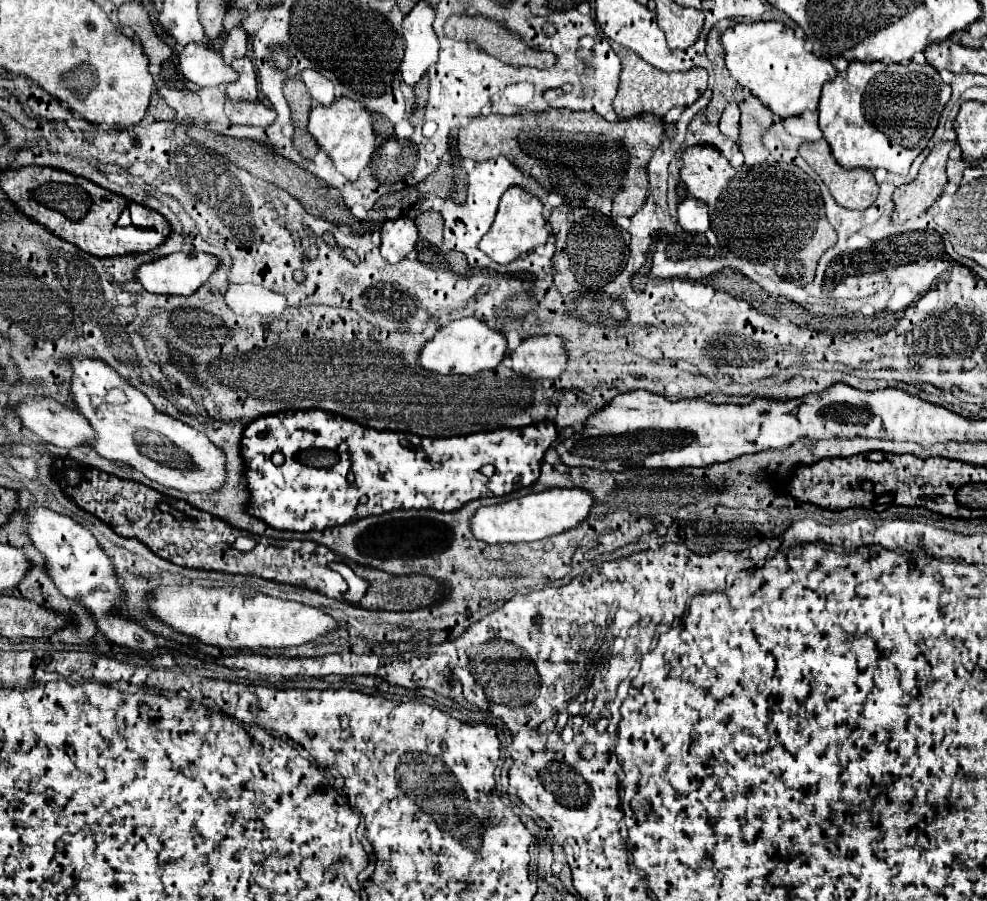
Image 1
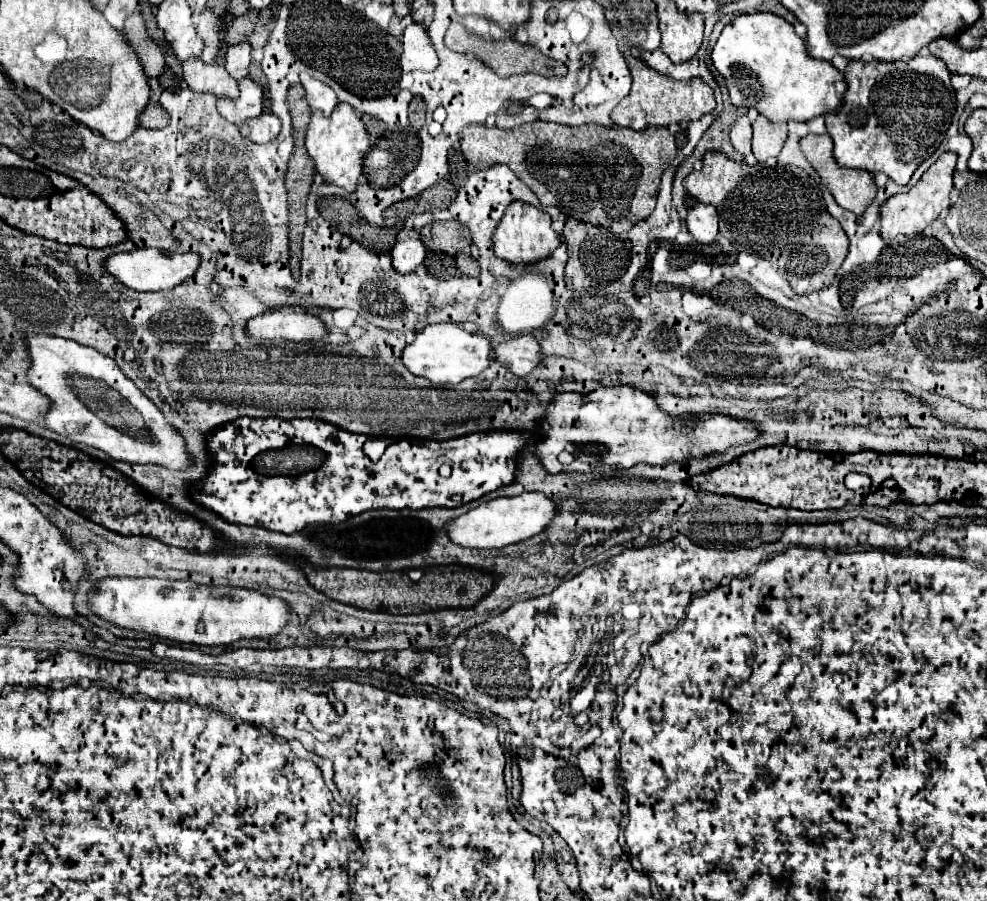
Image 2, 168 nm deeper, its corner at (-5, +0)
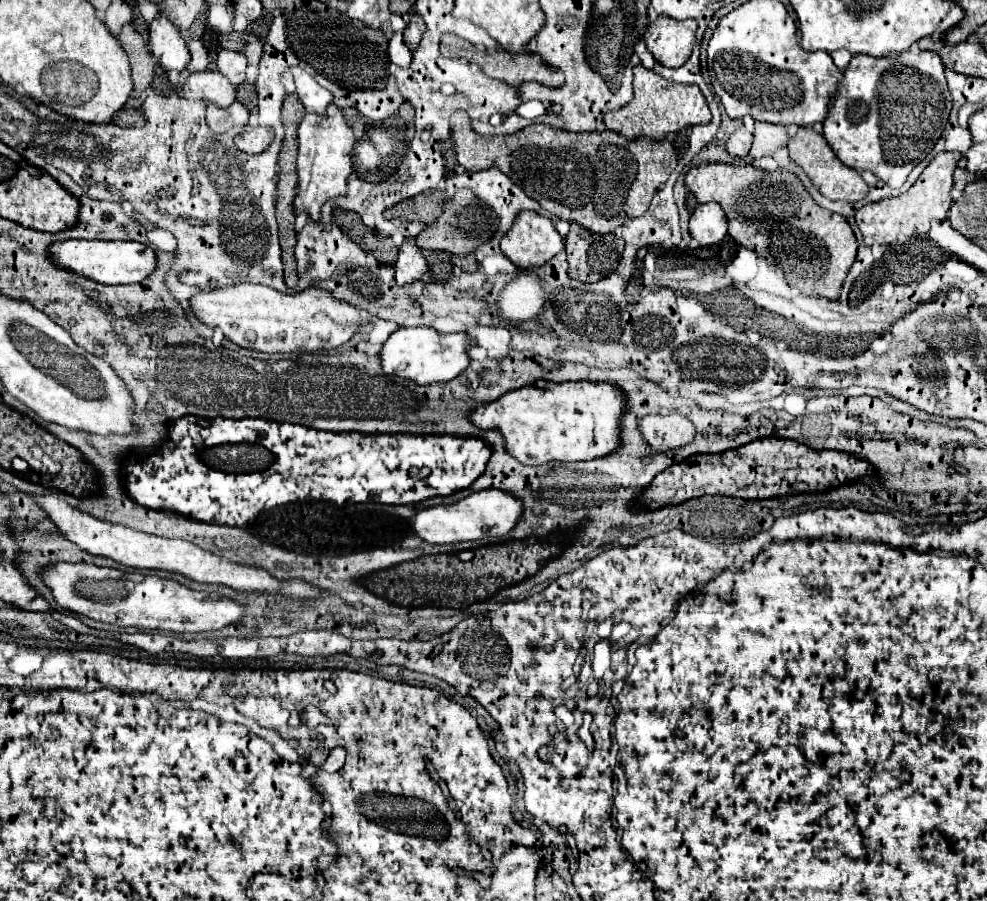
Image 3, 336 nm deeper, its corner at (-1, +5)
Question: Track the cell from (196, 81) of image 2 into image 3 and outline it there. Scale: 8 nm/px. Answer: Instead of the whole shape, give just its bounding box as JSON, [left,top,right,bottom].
[184,70,236,108]

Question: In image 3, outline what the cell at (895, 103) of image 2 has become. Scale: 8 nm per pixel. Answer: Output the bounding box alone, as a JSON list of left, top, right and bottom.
[824,52,952,188]

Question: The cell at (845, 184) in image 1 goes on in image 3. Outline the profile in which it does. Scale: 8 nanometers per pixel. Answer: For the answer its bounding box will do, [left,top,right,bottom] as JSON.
[788,126,868,202]

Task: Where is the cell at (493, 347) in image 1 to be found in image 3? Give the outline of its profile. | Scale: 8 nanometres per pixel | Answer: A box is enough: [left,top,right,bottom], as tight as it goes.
[380,326,470,386]

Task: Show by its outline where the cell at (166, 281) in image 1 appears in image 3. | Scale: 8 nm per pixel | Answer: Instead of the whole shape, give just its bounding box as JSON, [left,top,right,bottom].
[50,240,156,284]

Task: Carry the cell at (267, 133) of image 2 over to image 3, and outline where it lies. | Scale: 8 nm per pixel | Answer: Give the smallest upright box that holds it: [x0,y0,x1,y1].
[236,126,274,154]

